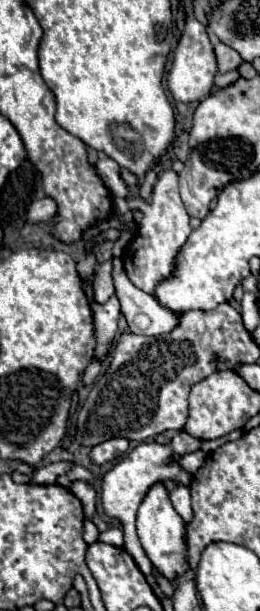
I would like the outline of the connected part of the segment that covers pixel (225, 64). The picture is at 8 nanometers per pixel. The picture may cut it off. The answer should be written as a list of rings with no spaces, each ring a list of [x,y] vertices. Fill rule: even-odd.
[[[214,41],[214,53],[216,53],[216,59],[218,59],[218,71],[220,73],[236,69],[242,63],[242,57],[238,55],[238,51],[234,51],[232,47],[228,47],[222,41]]]

